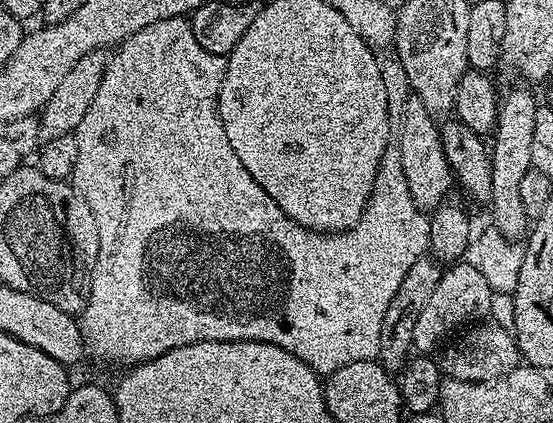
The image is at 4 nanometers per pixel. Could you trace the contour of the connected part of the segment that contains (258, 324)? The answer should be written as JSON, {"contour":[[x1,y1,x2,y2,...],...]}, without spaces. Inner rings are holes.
{"contour":[[177,18,174,20,163,20,162,22,154,22,150,26,146,26,141,32,135,32,134,35,128,37,111,53,108,69,104,71,102,84,98,86,98,94,94,94,94,102,90,102,90,110,86,110,86,118,82,118,82,122,74,135,78,142,78,162,74,162,74,170,70,177,70,183,80,197,86,202,86,206,90,206,90,214,94,214,94,222,98,224,98,242,100,249,96,255,96,265,90,273,90,287,86,293,88,301,83,312,79,313,78,323,80,326,80,334,84,338,84,343,100,360,109,360,112,364,124,364,123,366,135,366,144,364,148,360,158,358,162,354,166,354,175,348,182,346,196,345,198,342,206,342,207,340,257,340,258,342,266,342,274,346,282,346,282,350,286,350,290,354,294,354,294,358,302,358,302,362,306,362,306,366,310,366,317,374,327,374,338,370,342,366,346,366,350,362,362,362,363,360,376,360,380,355,380,335,382,334,382,318,386,314,386,306,390,306,390,298,394,298,402,278,406,278,406,270,410,270,410,266,414,266,414,262,419,256,425,255,429,251,428,235,430,234,430,216,427,211,421,210,414,202,414,198,410,194,410,186,406,186,406,170,402,170,402,154,400,153,400,145,396,142,390,142,384,151,384,161,380,164,380,173,376,175,376,185,372,187,372,196,368,200,368,204,364,207,360,220,354,227,343,230,332,230,325,234,320,230,304,228,301,224,296,224,290,217,285,214,282,209,274,202,274,198,270,198,270,194,266,194,262,190,262,186,258,186,258,182,254,182,254,178,250,174,250,170,246,170,246,166,242,166,242,162,238,159,238,154,234,154,234,146,230,146,230,138,226,138,226,130,222,126,220,116,216,112,216,99,220,93,222,86,222,78,224,77,225,57,218,54,210,54,210,50,202,50,202,46,198,46,198,42,194,38,194,30,191,23,187,19]]}

